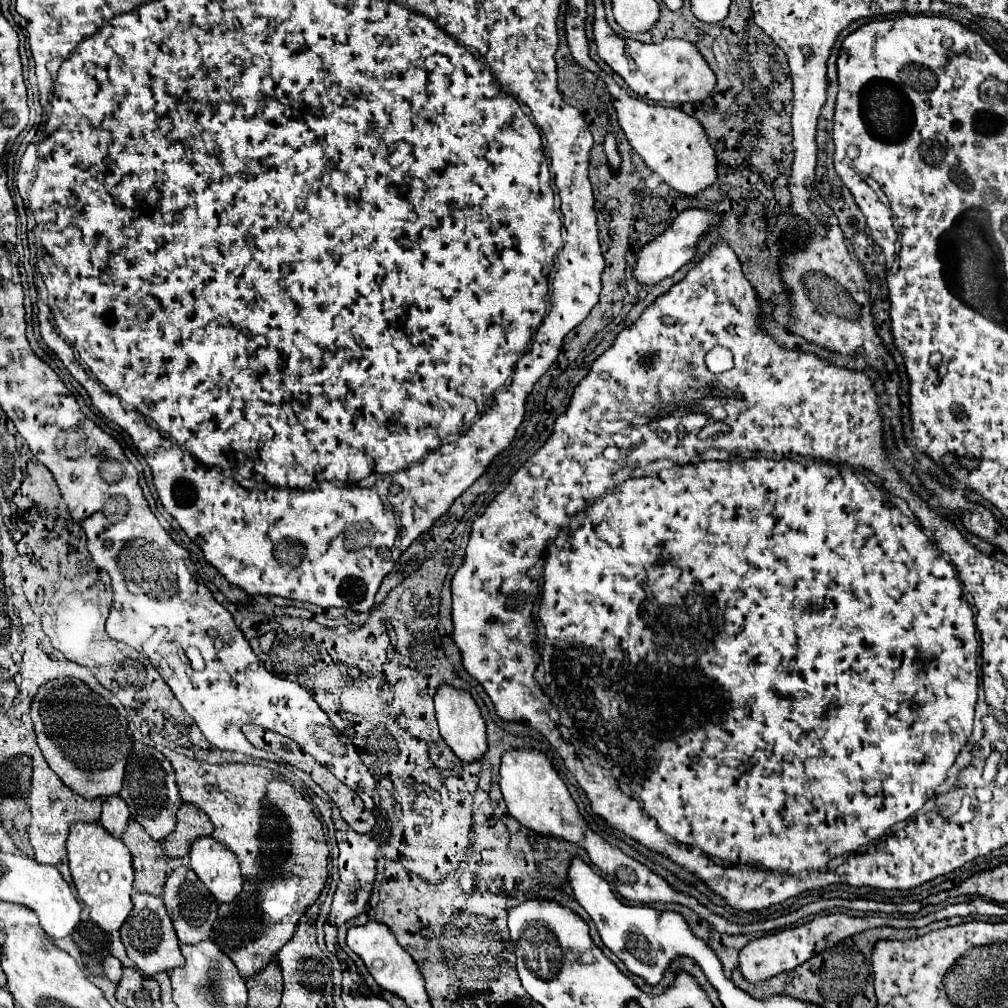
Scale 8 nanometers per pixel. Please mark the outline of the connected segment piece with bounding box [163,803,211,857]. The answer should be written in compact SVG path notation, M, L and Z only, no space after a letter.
M183 803L177 811L177 829L163 839L169 857L185 857L193 841L211 835L211 819L195 805Z

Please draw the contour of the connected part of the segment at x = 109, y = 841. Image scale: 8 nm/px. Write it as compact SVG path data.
M77 823L71 827L67 837L67 855L75 889L81 901L89 907L91 919L107 933L117 931L133 909L133 867L129 849L123 841L109 835L99 823Z

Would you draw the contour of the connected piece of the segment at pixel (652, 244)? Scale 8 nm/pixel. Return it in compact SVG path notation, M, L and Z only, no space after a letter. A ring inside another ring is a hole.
M685 209L675 221L673 225L669 225L659 237L655 237L653 241L649 241L647 245L641 247L641 251L637 253L637 263L633 269L633 277L637 279L637 283L641 285L655 285L665 277L671 277L677 269L681 269L693 255L695 255L695 247L697 241L701 239L701 235L715 225L719 219L717 215L713 215L711 211L703 211L703 209Z

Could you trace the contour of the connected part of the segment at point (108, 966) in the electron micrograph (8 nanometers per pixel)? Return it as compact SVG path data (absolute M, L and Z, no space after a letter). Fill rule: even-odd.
M107 957L107 959L103 961L103 969L105 969L107 979L109 979L113 985L117 985L119 979L121 979L121 971L123 971L121 961L115 959L115 957Z

